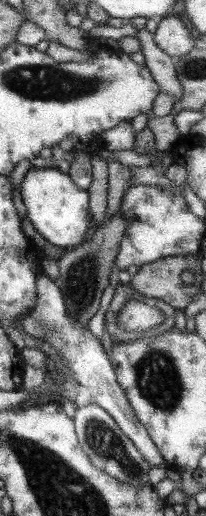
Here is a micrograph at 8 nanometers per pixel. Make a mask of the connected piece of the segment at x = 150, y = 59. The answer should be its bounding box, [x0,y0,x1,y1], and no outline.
[135,28,182,101]

